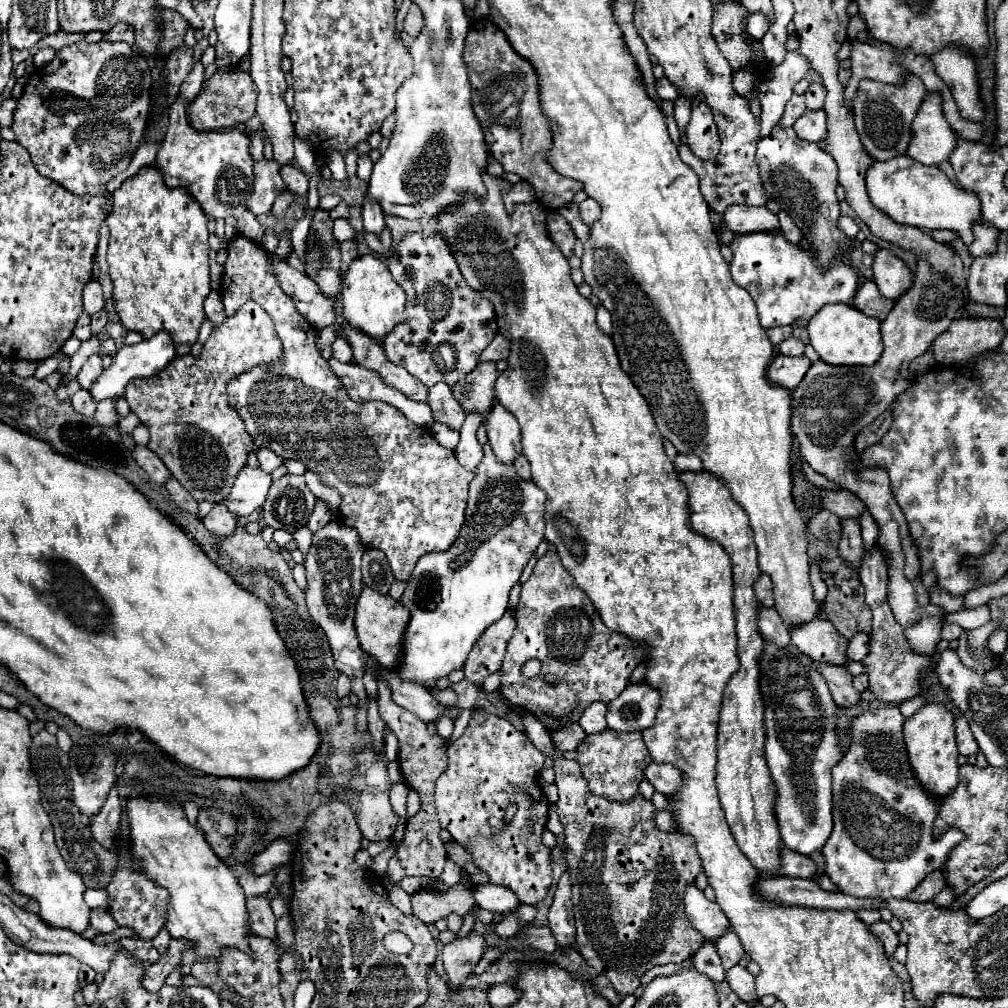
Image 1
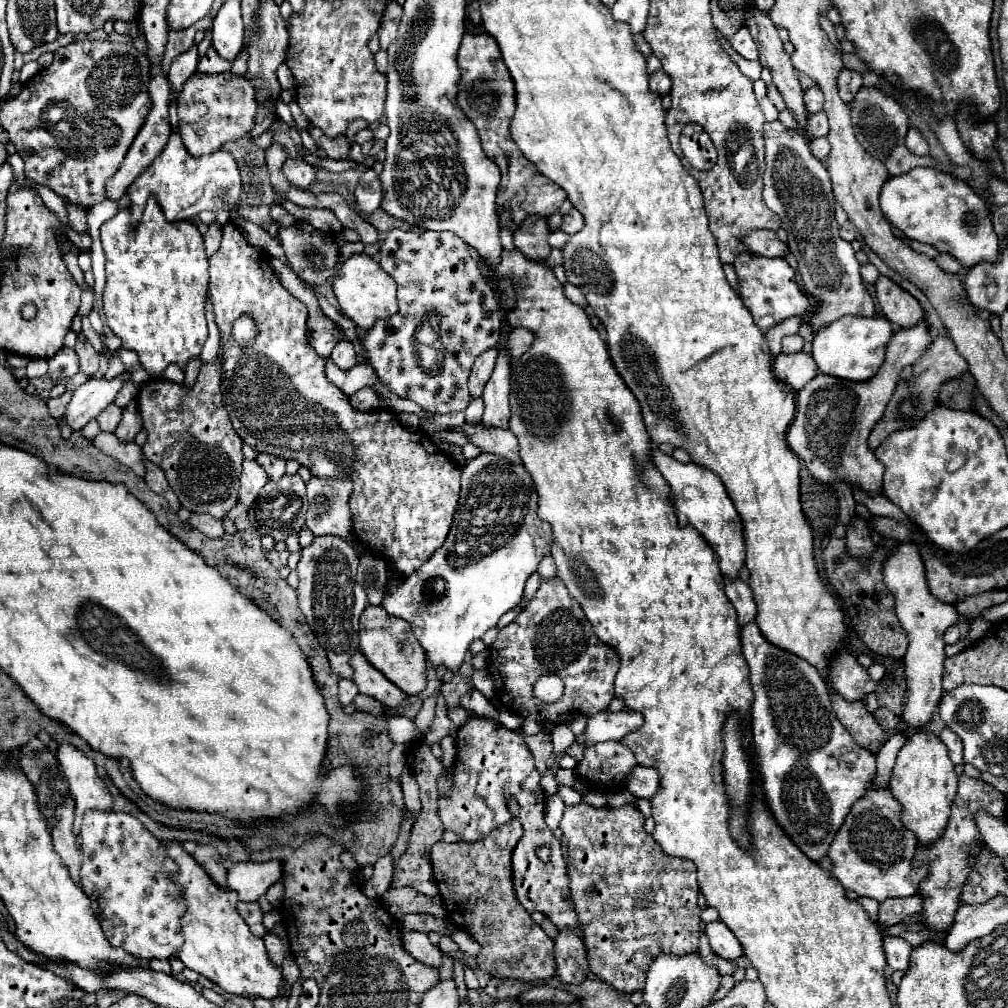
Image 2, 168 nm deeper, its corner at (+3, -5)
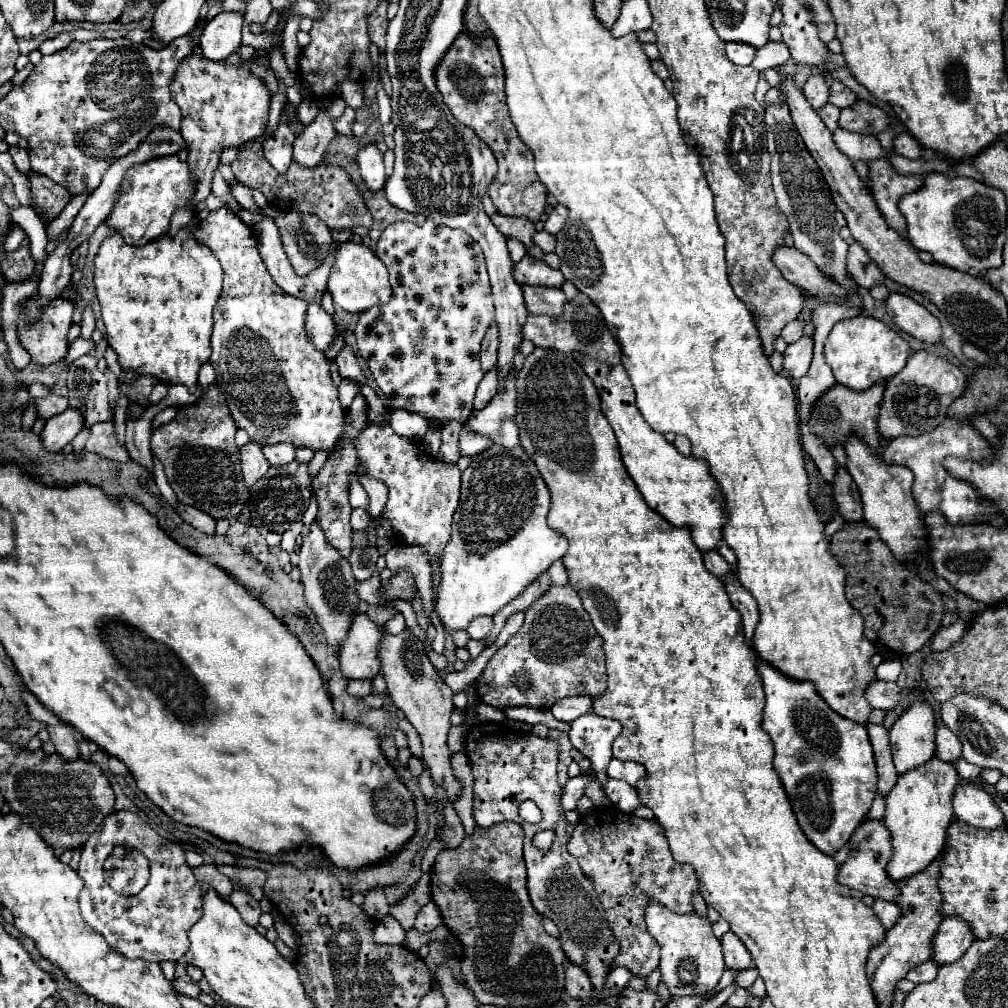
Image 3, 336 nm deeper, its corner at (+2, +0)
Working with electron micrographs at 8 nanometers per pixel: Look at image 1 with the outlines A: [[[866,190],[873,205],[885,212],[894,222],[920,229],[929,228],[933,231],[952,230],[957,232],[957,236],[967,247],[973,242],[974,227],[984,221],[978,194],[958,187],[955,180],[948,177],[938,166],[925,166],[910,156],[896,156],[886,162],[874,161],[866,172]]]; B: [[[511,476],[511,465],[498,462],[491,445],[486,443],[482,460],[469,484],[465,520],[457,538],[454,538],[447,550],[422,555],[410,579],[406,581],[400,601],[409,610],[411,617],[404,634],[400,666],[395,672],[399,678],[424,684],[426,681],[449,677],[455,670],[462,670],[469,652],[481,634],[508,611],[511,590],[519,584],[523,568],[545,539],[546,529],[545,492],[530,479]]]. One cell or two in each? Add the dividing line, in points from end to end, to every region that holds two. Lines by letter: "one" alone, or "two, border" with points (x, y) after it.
A: one
B: one

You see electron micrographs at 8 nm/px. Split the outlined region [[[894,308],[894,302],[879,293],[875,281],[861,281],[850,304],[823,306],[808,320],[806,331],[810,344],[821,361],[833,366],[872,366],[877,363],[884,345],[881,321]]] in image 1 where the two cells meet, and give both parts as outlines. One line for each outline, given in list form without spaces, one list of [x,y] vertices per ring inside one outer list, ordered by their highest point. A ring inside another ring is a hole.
[[[861,281],[850,305],[869,317],[885,320],[894,308],[894,302],[879,293],[875,281]]]
[[[850,304],[823,306],[808,320],[806,331],[810,344],[819,354],[821,361],[833,366],[872,366],[877,363],[884,345],[881,334],[881,321],[867,316]]]

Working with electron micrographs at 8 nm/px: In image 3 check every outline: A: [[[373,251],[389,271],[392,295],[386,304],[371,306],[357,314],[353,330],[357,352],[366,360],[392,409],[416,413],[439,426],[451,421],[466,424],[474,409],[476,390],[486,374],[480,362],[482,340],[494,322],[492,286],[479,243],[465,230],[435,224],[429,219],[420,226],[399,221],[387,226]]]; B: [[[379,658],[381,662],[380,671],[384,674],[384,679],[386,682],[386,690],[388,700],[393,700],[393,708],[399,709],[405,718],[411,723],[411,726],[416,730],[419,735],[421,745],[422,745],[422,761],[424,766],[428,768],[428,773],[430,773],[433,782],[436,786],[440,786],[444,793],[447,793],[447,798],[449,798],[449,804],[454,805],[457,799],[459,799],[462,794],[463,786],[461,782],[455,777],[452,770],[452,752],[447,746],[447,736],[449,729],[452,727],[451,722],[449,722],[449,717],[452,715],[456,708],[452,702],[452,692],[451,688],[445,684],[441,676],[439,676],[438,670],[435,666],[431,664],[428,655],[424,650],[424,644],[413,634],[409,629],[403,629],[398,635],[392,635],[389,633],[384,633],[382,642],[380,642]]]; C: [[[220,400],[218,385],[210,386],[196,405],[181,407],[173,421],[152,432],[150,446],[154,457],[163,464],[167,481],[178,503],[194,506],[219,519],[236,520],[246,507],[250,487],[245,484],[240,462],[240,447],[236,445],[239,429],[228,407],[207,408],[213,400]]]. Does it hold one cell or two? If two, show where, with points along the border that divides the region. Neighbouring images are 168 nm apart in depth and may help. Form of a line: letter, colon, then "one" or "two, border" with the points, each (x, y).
A: one
B: one
C: one

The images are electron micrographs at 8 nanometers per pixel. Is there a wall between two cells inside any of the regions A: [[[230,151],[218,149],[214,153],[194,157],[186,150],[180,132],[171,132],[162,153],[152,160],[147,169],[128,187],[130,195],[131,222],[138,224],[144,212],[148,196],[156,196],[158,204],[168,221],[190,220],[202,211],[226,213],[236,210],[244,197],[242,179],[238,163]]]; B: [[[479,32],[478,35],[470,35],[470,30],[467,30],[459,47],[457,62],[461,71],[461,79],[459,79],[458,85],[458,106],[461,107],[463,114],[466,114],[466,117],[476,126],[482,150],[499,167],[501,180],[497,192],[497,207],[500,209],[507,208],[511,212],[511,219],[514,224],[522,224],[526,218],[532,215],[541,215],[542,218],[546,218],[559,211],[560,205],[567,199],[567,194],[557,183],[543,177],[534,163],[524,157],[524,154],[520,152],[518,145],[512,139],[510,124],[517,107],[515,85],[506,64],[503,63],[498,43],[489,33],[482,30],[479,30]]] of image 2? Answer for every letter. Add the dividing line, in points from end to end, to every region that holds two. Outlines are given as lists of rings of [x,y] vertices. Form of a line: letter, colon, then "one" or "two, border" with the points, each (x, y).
A: one
B: one

